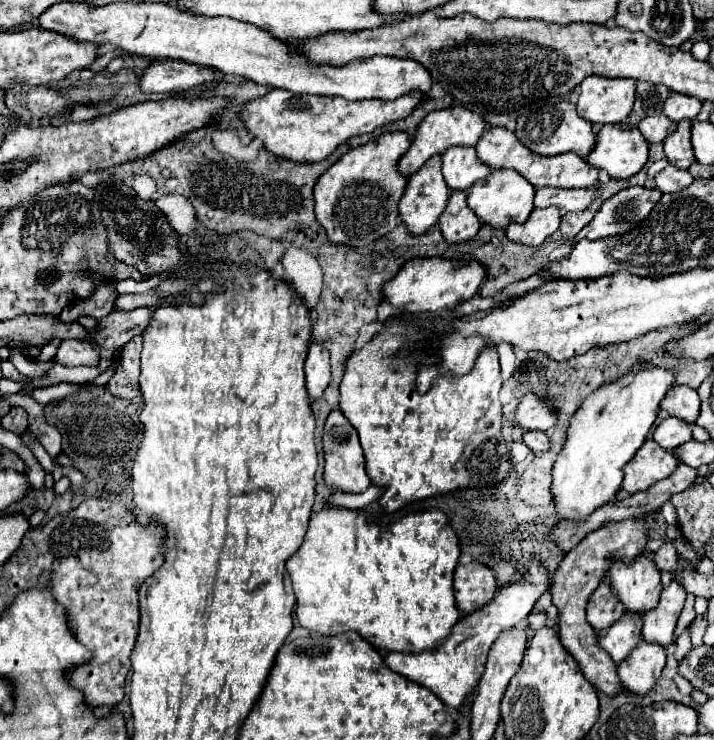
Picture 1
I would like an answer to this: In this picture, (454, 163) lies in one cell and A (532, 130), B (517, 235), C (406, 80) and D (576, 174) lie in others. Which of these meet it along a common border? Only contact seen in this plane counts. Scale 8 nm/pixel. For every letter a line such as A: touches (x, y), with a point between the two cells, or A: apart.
A: apart
B: apart
C: apart
D: touches (481, 160)

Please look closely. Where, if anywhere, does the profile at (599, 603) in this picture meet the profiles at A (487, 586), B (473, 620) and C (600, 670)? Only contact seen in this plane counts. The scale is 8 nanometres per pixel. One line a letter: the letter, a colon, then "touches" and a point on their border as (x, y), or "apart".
A: apart
B: apart
C: touches (586, 607)

